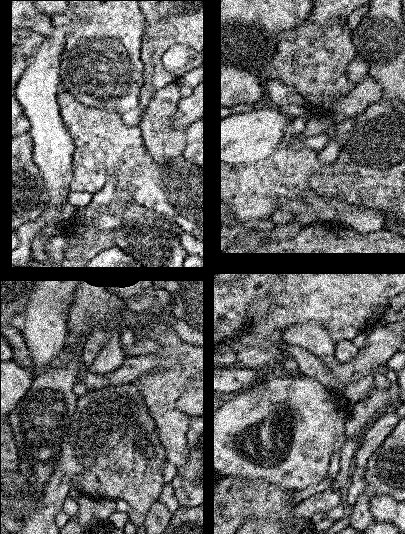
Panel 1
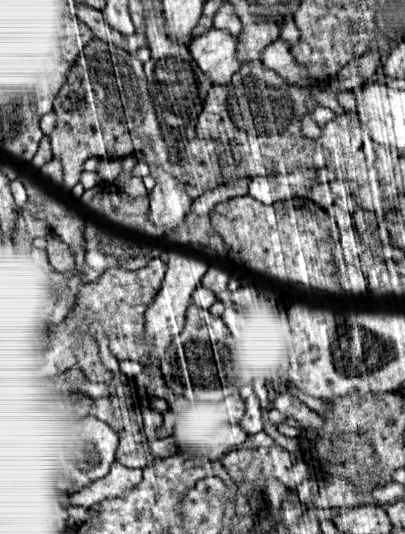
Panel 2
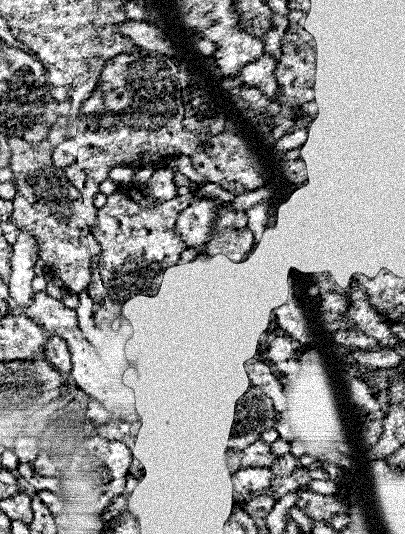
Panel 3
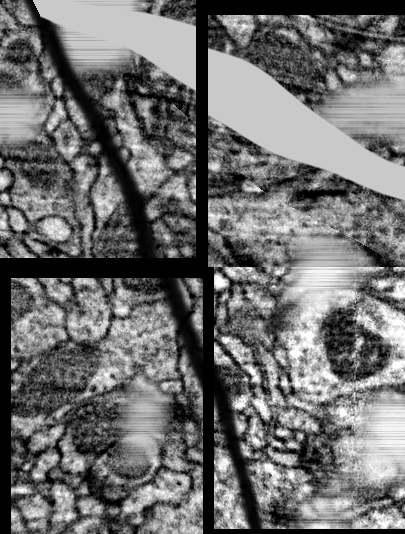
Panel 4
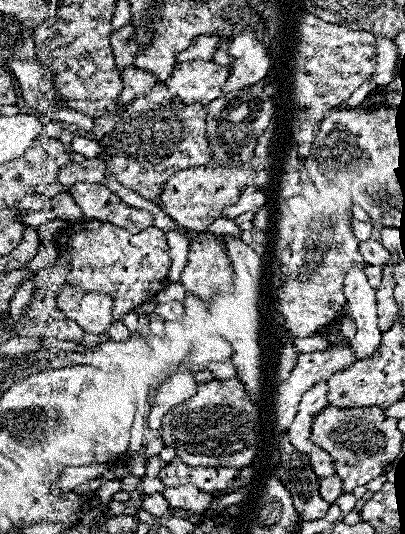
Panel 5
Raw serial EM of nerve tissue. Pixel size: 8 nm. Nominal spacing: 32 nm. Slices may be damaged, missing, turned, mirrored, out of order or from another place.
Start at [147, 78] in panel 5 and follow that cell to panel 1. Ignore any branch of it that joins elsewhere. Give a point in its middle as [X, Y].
[369, 91]

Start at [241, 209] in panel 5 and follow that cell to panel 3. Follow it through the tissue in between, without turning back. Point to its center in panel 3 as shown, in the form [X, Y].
[180, 164]

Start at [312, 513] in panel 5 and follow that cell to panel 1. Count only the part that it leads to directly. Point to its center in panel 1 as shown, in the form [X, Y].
[157, 249]

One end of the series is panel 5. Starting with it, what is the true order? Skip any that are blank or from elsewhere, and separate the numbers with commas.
5, 3, 2, 1, 4

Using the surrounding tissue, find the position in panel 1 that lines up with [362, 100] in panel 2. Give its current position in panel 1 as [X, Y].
[280, 126]

